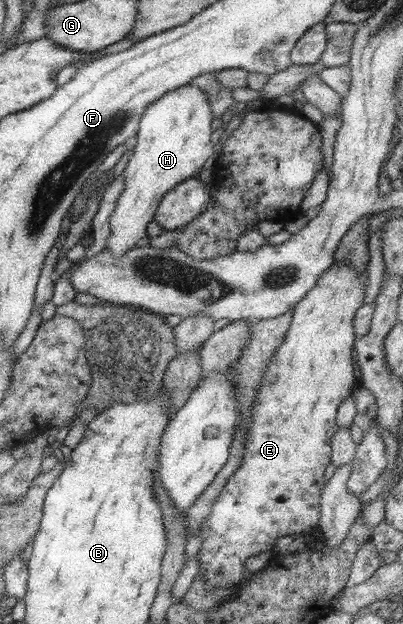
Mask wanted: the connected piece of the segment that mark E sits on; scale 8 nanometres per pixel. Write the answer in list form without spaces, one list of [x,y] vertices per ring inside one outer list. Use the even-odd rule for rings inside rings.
[[[336,262],[336,264],[330,265],[314,283],[314,286],[302,297],[292,308],[292,318],[290,320],[290,326],[284,337],[282,337],[282,343],[278,345],[278,349],[274,351],[274,355],[268,361],[266,365],[266,371],[262,376],[261,382],[258,386],[258,395],[254,397],[252,401],[252,409],[250,409],[250,415],[248,415],[248,423],[246,423],[246,429],[244,429],[244,438],[246,438],[246,445],[244,445],[244,453],[242,453],[242,461],[240,466],[236,469],[236,473],[230,475],[226,479],[226,484],[222,487],[222,491],[218,493],[218,498],[214,499],[214,505],[210,505],[210,511],[206,515],[206,519],[202,519],[202,524],[198,527],[198,538],[202,540],[199,544],[198,551],[195,556],[198,556],[198,573],[196,577],[198,581],[201,580],[204,583],[204,587],[208,591],[215,590],[217,588],[225,588],[235,586],[242,581],[245,577],[248,577],[248,572],[244,569],[244,562],[248,556],[254,556],[258,552],[270,551],[271,547],[275,544],[275,539],[279,536],[286,536],[290,534],[298,534],[299,532],[310,532],[316,529],[319,519],[319,496],[324,486],[324,468],[330,463],[330,457],[332,454],[331,438],[336,432],[337,424],[335,420],[336,410],[338,404],[342,402],[342,398],[346,398],[348,394],[357,387],[358,383],[354,379],[354,366],[352,366],[352,349],[356,334],[354,334],[354,326],[352,326],[352,319],[356,309],[362,306],[362,299],[364,299],[364,287],[366,287],[366,269],[362,274],[356,274],[350,264],[346,262]]]

